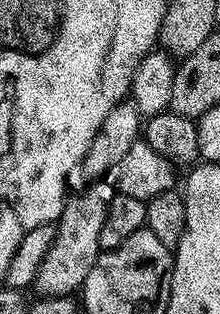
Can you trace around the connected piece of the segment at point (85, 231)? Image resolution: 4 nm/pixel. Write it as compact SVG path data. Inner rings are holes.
M98 180L81 193L74 193L66 201L55 240L39 264L35 283L35 290L38 290L39 295L46 298L64 298L76 295L80 291L82 284L87 280L87 272L91 272L97 255L102 253L99 232L114 193L108 181Z

